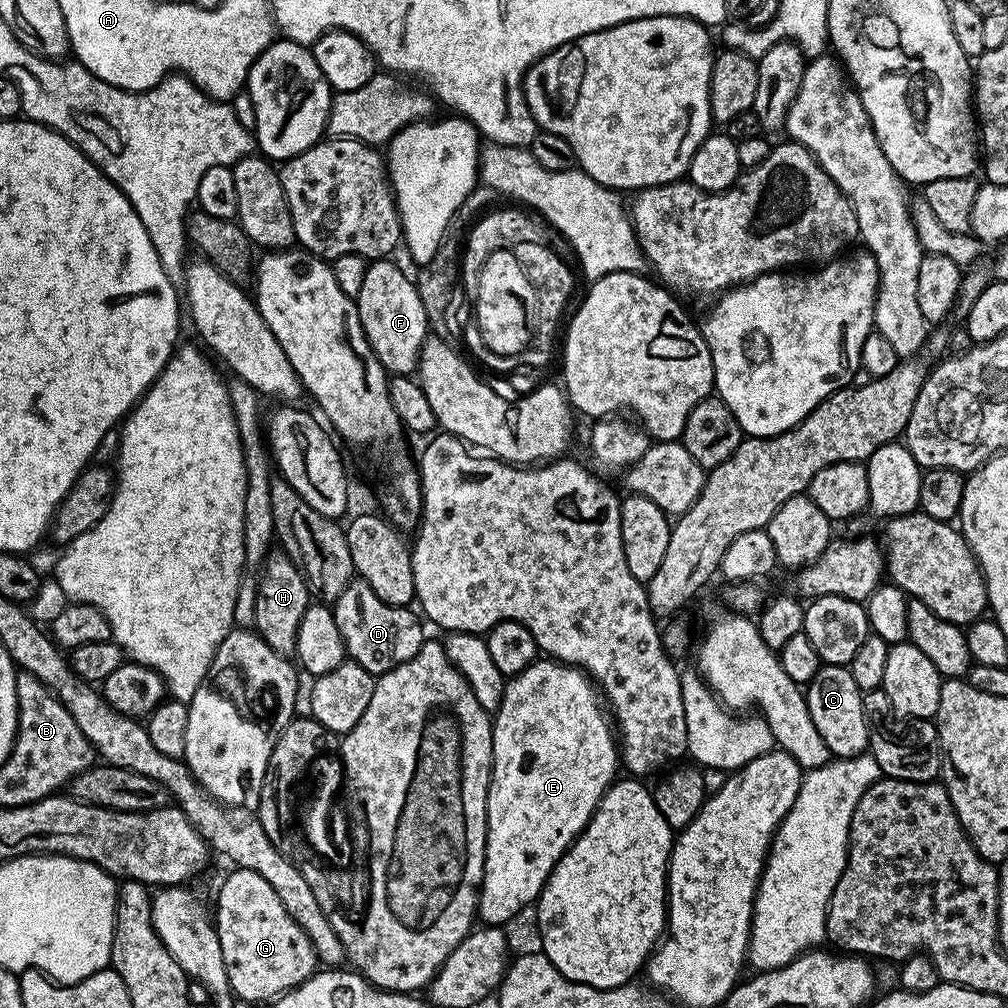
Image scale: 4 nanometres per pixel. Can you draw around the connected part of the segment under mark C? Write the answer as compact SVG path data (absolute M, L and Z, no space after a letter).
M838 664L821 666L812 683L807 685L806 699L810 718L814 726L818 726L818 734L822 734L822 742L826 742L828 751L833 757L859 756L869 751L864 697L847 666Z

